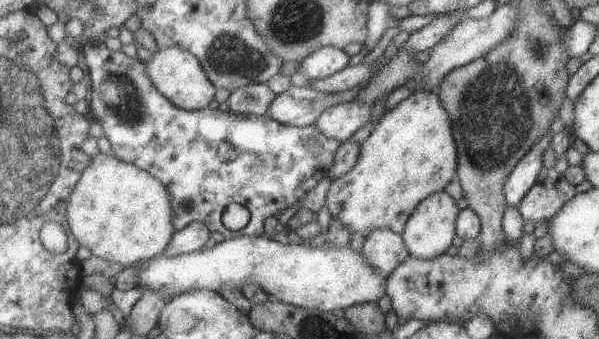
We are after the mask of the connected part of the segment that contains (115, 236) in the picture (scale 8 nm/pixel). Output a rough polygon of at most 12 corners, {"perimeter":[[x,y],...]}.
{"perimeter":[[98,153],[69,197],[69,232],[124,268],[177,232],[161,179]]}

